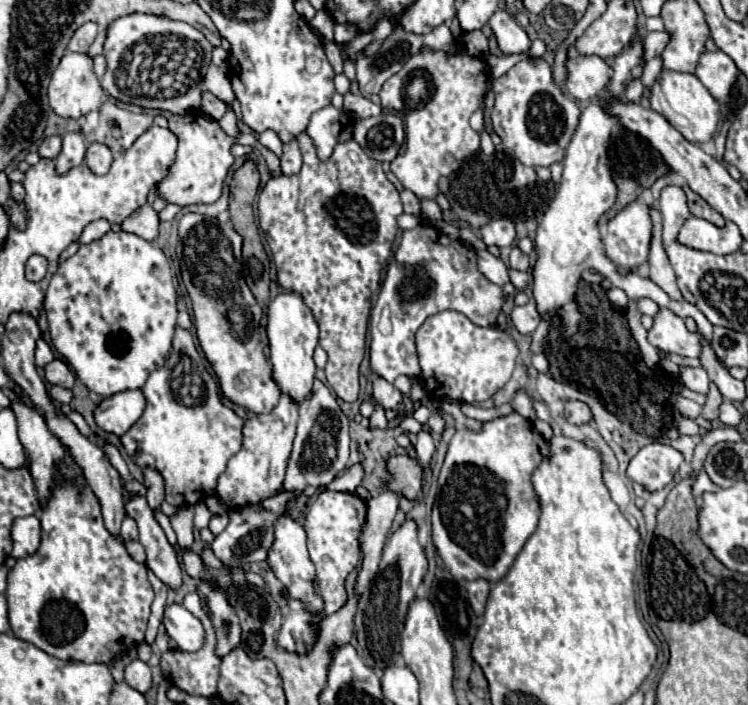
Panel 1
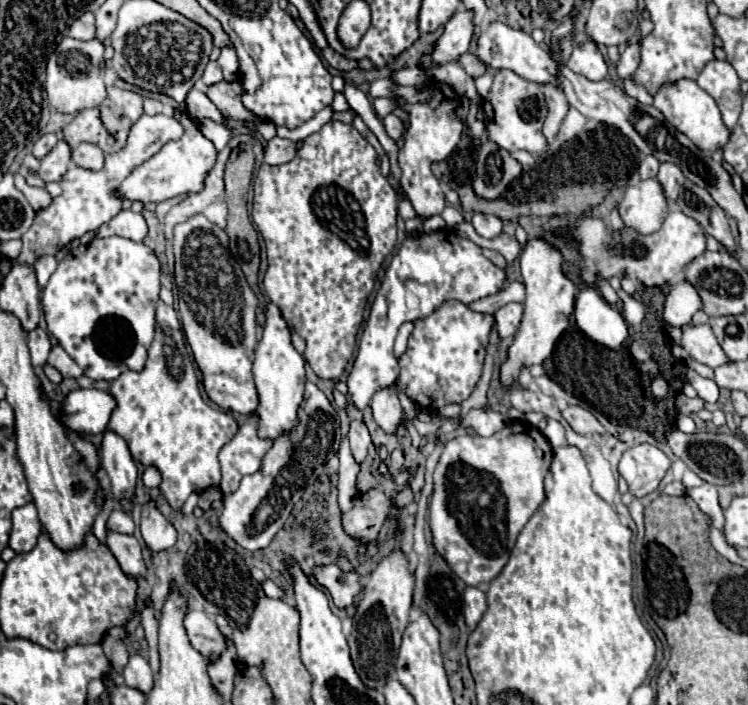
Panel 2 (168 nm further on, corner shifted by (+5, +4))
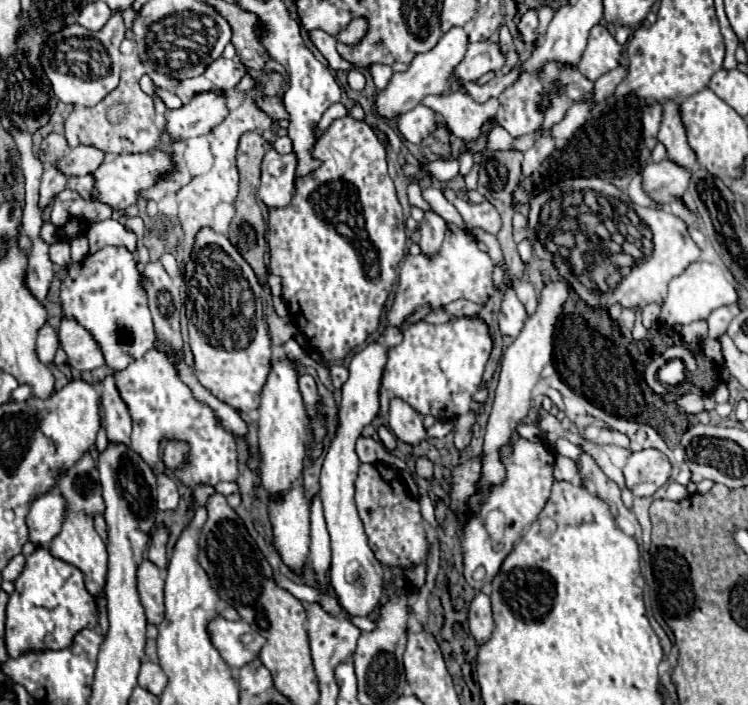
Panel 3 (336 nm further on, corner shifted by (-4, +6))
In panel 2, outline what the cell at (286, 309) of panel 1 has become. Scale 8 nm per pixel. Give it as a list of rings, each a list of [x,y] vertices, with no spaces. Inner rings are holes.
[[[268,304],[266,308],[266,324],[264,324],[264,336],[256,348],[256,360],[252,368],[256,390],[258,390],[258,436],[268,440],[278,440],[278,436],[284,436],[290,432],[296,424],[296,410],[302,402],[304,394],[304,358],[298,354],[290,342],[290,328],[284,322],[280,310],[276,304]]]

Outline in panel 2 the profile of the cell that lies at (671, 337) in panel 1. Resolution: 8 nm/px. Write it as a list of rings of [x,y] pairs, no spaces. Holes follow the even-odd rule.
[[[686,324],[682,330],[684,330],[682,348],[692,358],[696,358],[698,362],[702,362],[710,368],[716,368],[716,366],[730,362],[730,358],[724,354],[722,346],[718,344],[718,340],[708,324],[700,324],[700,326]]]

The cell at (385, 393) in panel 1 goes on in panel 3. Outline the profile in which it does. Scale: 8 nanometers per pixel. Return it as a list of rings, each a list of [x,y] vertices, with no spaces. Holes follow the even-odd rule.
[[[393,398],[389,402],[387,422],[389,422],[389,428],[393,430],[393,434],[407,444],[419,444],[427,436],[423,422],[421,422],[421,414],[415,412],[401,398]]]

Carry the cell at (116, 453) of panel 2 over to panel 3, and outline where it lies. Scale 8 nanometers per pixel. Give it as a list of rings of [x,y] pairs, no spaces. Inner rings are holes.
[[[109,376],[101,388],[103,408],[105,408],[105,432],[111,444],[127,444],[131,442],[131,416],[127,412],[125,402],[119,398],[115,390],[115,380]]]

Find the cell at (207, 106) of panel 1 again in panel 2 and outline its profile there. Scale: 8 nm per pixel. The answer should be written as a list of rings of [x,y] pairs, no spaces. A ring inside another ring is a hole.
[[[242,80],[236,82],[218,82],[214,86],[210,86],[208,90],[208,98],[216,104],[216,108],[234,118],[234,120],[244,120],[244,122],[254,122],[256,126],[262,122],[260,116],[254,116],[240,100],[240,92],[242,92]]]

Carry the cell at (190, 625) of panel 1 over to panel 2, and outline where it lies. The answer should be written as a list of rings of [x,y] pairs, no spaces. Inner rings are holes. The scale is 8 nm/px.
[[[190,610],[186,614],[184,620],[188,638],[192,642],[192,646],[206,656],[208,660],[216,660],[224,650],[226,650],[226,636],[220,632],[218,624],[214,622],[214,618],[206,612],[198,612],[198,610]]]

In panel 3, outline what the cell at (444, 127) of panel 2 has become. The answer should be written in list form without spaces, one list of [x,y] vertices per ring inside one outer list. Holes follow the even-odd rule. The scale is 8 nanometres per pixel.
[[[427,210],[425,218],[421,222],[421,240],[419,240],[421,252],[437,254],[439,246],[445,238],[445,232],[447,232],[445,220],[435,210]]]

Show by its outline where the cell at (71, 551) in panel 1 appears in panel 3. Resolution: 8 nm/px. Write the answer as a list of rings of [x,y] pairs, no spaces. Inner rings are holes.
[[[39,546],[27,558],[23,572],[13,582],[15,590],[7,604],[5,644],[7,654],[17,658],[23,650],[63,650],[71,646],[75,634],[83,628],[97,628],[97,604],[95,596],[85,588],[83,572],[55,558],[49,548]]]

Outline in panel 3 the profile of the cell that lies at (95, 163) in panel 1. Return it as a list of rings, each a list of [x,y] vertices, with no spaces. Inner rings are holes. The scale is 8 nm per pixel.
[[[77,146],[63,160],[59,160],[59,168],[67,176],[83,176],[95,172],[105,160],[105,152],[95,146]]]

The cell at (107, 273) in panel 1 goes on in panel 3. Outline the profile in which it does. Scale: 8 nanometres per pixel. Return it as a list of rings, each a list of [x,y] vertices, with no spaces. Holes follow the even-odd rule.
[[[105,246],[97,250],[95,254],[85,256],[83,260],[71,264],[67,268],[67,276],[61,282],[61,308],[65,312],[65,318],[75,320],[81,324],[97,342],[105,366],[111,370],[125,370],[133,360],[139,360],[149,348],[155,344],[155,328],[149,312],[147,302],[147,276],[137,268],[137,256],[127,250],[125,246]]]

